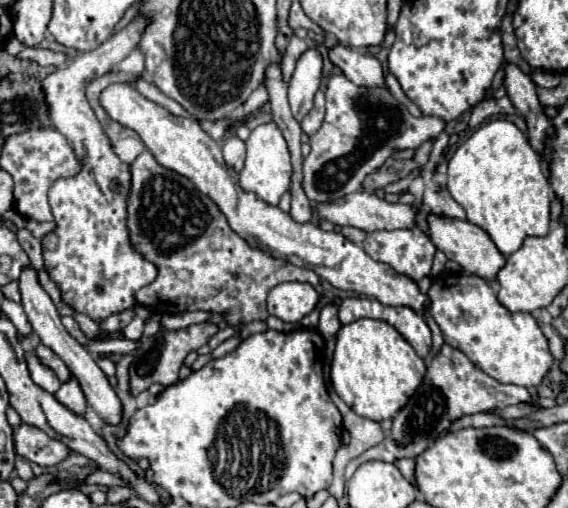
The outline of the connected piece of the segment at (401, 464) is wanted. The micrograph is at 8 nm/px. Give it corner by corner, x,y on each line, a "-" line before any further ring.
403,457
403,459
397,459
397,461
393,461
395,463
395,467
403,473
403,477
405,479
409,479
411,483
413,483
413,471
415,471
415,461
413,459
407,459
407,457

